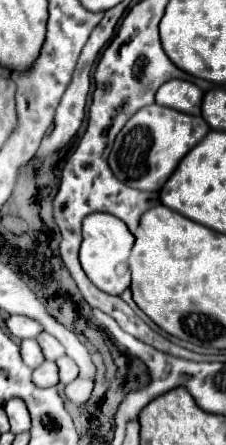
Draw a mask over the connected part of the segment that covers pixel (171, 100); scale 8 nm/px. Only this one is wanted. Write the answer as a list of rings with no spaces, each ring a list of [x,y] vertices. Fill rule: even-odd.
[[[171,79],[159,87],[155,101],[159,105],[165,105],[189,115],[199,115],[203,91],[195,83],[189,83],[183,79]]]

